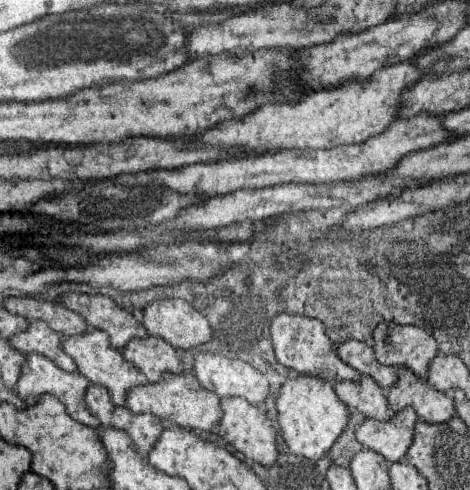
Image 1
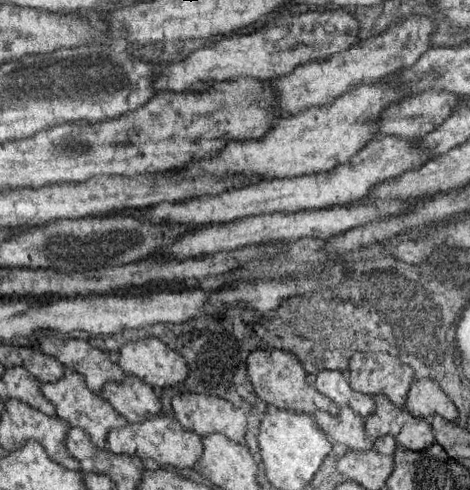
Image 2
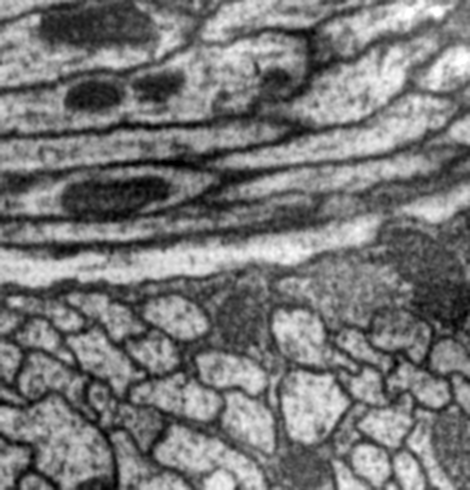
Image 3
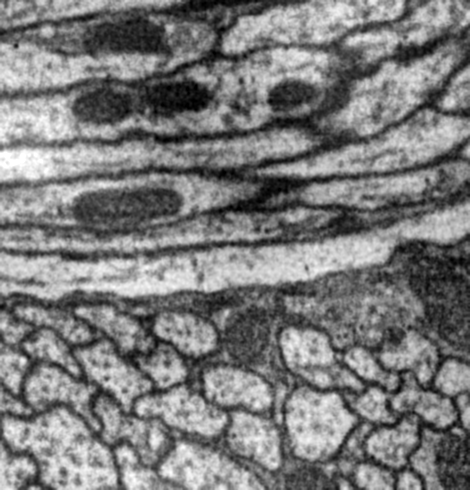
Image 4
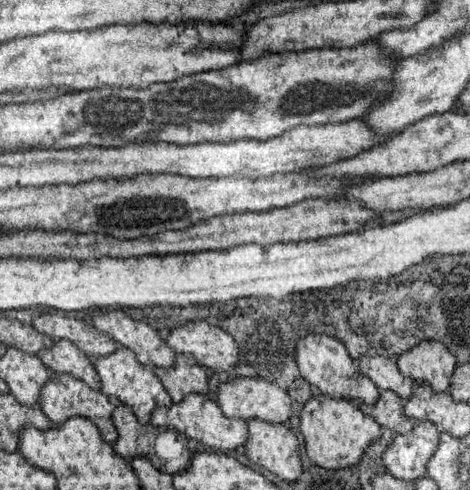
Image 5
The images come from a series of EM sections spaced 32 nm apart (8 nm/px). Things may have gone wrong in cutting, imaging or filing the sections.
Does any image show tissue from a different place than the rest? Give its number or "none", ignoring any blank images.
none

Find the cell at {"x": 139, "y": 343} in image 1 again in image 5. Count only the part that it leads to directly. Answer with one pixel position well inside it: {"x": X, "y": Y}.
{"x": 187, "y": 376}

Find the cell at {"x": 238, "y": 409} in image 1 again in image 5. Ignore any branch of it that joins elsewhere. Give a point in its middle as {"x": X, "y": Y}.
{"x": 275, "y": 446}

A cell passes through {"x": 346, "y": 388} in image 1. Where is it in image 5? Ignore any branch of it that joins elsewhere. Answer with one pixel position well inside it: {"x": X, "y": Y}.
{"x": 388, "y": 411}

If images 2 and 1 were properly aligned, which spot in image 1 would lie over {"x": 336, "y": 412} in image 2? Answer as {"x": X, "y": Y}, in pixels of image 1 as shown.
{"x": 359, "y": 384}

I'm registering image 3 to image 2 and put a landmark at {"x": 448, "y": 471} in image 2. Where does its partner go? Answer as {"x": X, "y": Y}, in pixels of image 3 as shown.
{"x": 466, "y": 429}

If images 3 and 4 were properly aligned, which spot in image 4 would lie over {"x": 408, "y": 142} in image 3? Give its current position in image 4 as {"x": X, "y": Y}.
{"x": 418, "y": 160}

